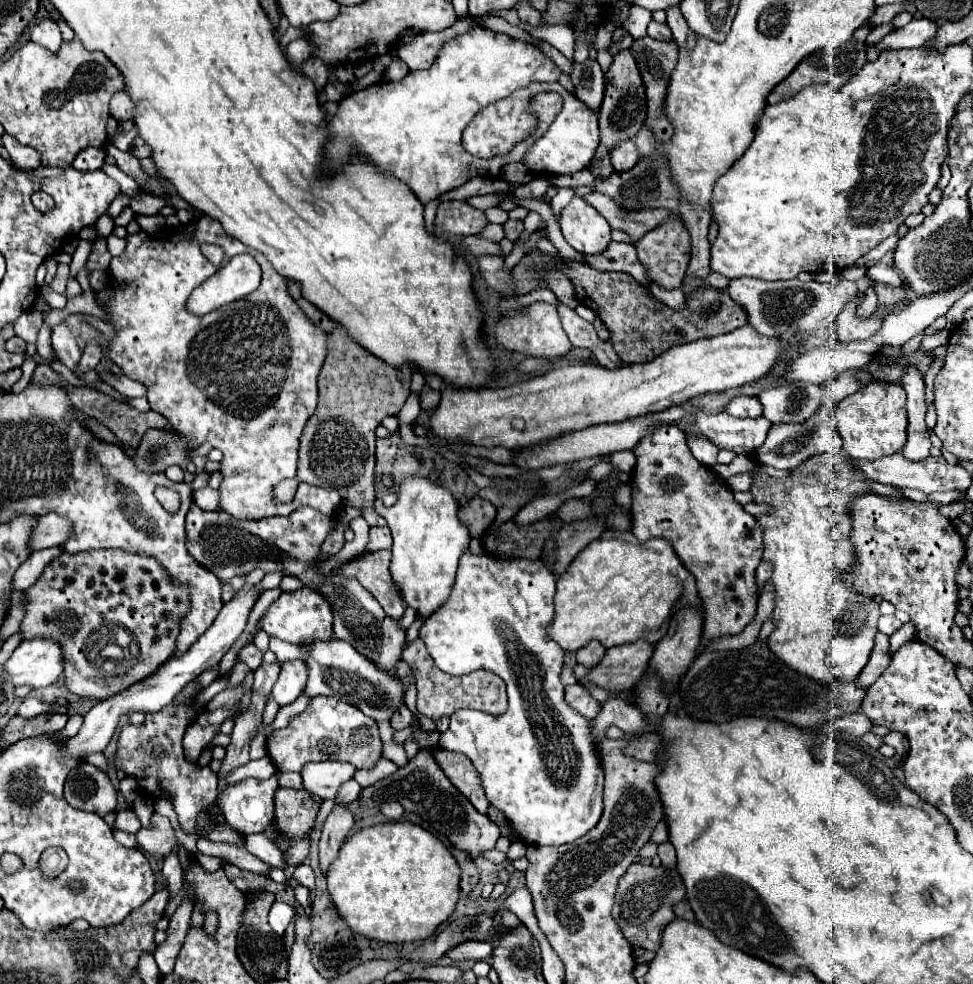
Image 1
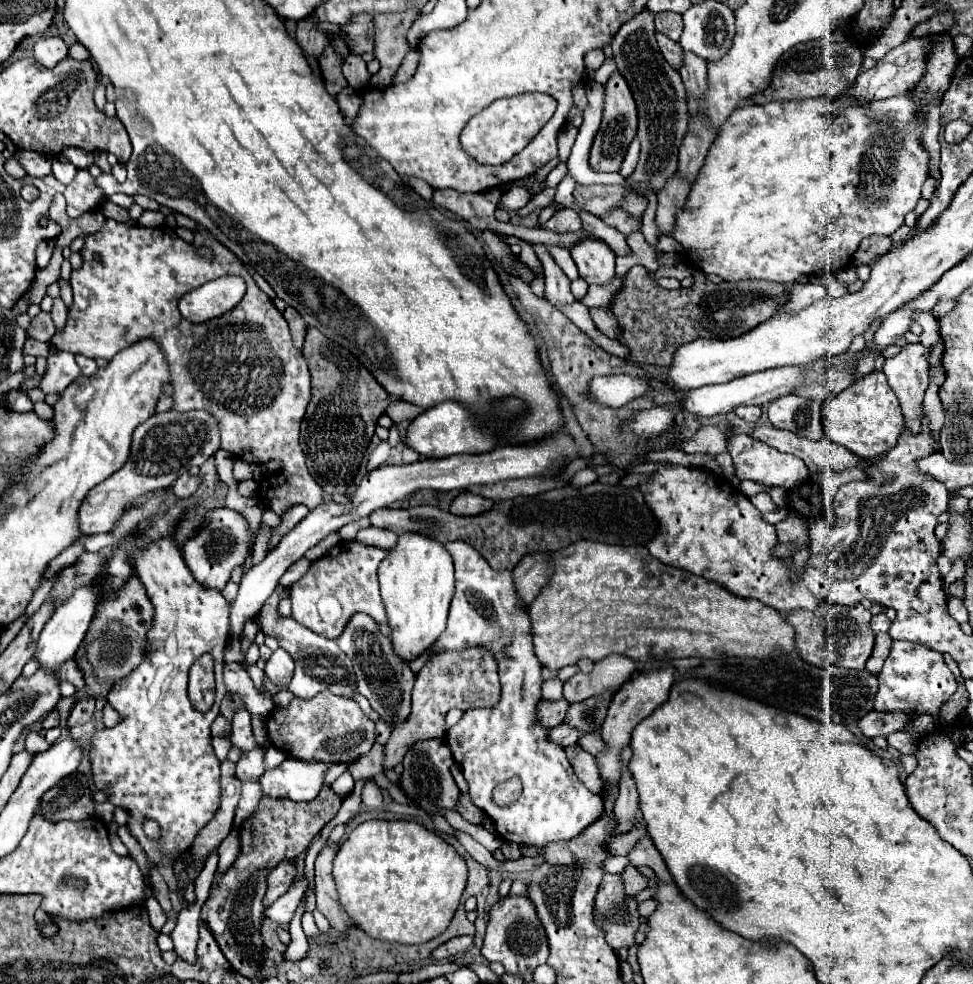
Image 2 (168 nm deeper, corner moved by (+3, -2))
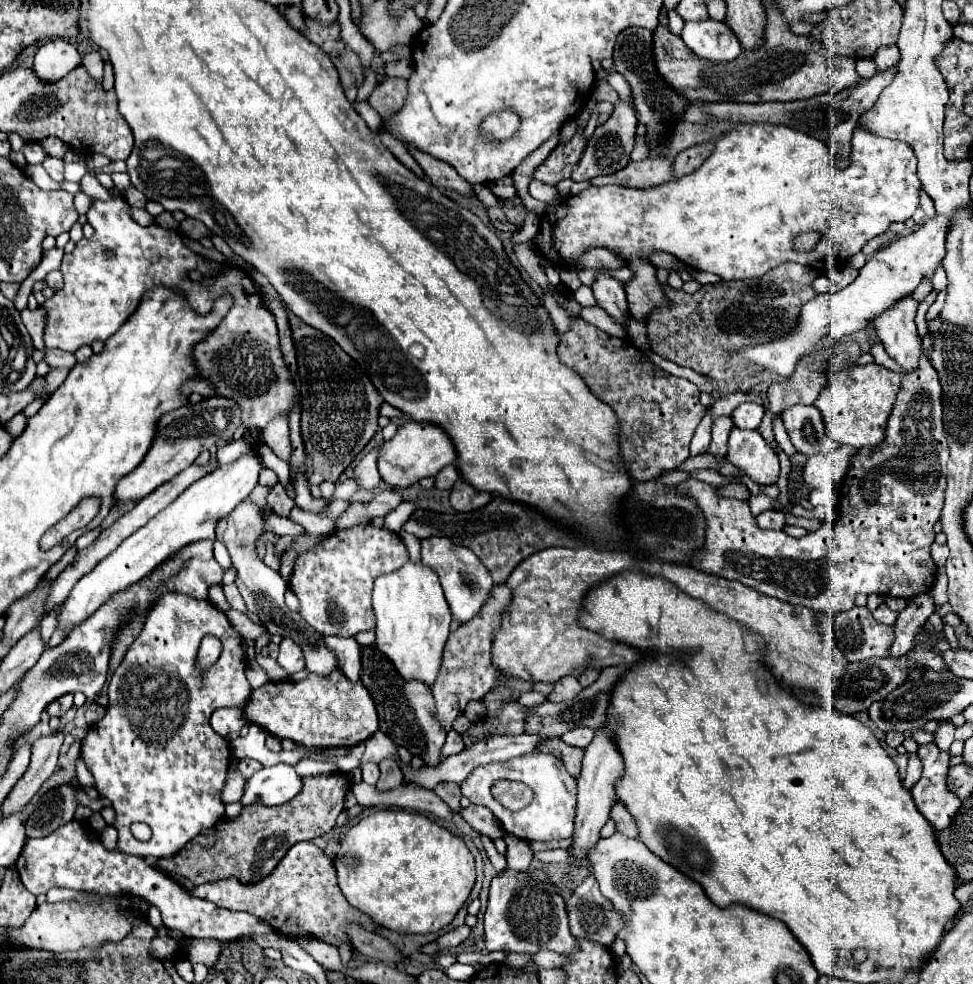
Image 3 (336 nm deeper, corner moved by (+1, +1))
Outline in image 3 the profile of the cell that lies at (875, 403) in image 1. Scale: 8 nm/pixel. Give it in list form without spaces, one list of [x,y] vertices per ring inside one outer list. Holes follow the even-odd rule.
[[[876,363],[858,365],[852,371],[834,373],[828,379],[828,385],[822,389],[816,399],[816,407],[822,411],[825,431],[838,445],[860,447],[878,447],[886,435],[886,421],[892,413],[892,405],[900,391],[900,375],[880,367]]]

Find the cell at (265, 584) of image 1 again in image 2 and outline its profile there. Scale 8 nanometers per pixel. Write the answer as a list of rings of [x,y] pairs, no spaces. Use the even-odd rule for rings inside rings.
[[[400,534],[398,544],[390,549],[388,558],[382,560],[378,568],[378,582],[388,626],[392,630],[392,648],[404,662],[412,662],[422,652],[430,650],[438,636],[446,630],[448,606],[454,594],[452,558],[440,542],[422,534]]]

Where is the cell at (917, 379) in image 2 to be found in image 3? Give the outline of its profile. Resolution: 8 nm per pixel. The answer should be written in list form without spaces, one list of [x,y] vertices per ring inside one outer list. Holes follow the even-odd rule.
[[[906,297],[874,319],[878,337],[882,339],[888,355],[900,363],[904,375],[916,371],[916,363],[922,355],[922,339],[914,323],[916,307],[918,303],[912,297]]]

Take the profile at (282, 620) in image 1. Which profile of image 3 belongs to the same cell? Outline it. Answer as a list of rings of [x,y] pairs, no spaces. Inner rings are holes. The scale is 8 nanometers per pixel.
[[[370,523],[334,531],[312,551],[298,557],[290,589],[300,601],[300,615],[322,635],[354,637],[374,627],[372,587],[374,579],[390,573],[408,561],[408,549],[396,533]]]

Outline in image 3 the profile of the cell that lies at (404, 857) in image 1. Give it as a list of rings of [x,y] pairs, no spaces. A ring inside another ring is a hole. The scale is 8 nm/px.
[[[376,811],[352,825],[340,841],[334,867],[346,901],[376,925],[398,933],[438,933],[456,917],[476,881],[474,857],[464,841],[428,817],[408,811]]]

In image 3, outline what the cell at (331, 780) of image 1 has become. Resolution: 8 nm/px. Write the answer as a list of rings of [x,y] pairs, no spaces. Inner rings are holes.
[[[278,763],[268,769],[260,769],[254,773],[242,797],[242,805],[252,805],[256,801],[264,805],[282,805],[292,801],[292,797],[300,795],[302,777],[296,775],[294,767],[286,763]]]

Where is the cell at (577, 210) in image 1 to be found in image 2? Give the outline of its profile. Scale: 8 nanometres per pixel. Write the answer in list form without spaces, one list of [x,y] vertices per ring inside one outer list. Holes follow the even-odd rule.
[[[586,238],[580,240],[572,250],[570,250],[580,278],[586,280],[588,284],[598,284],[604,286],[614,278],[614,252],[596,238]]]

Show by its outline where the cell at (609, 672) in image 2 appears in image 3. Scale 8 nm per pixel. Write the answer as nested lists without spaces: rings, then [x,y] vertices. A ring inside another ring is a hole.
[[[564,677],[554,685],[554,691],[548,695],[550,701],[568,701],[572,697],[576,697],[582,691],[580,681],[576,677]]]

